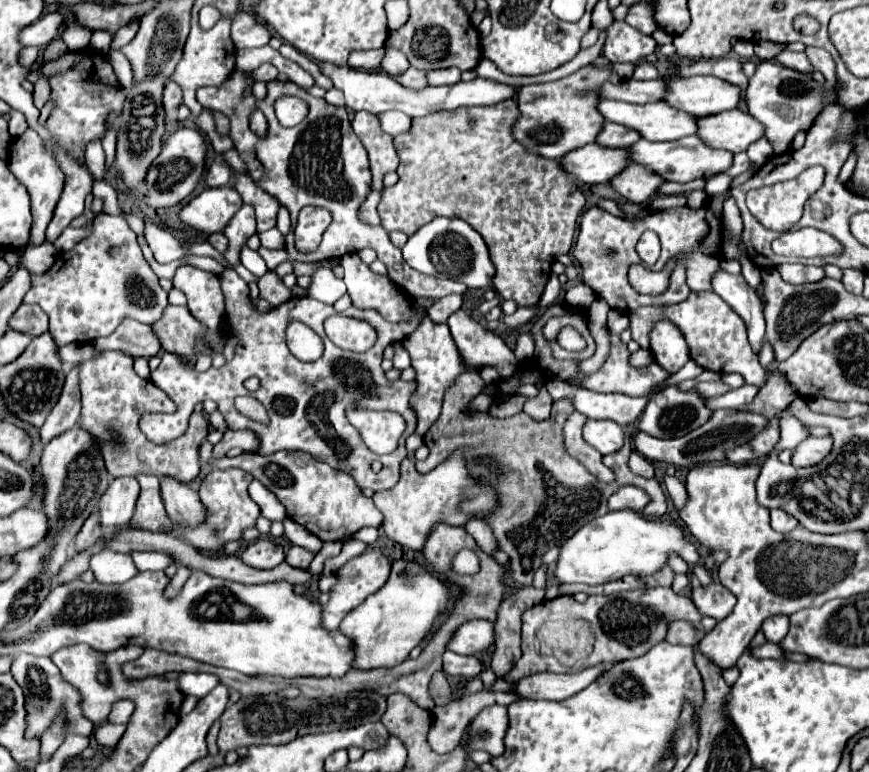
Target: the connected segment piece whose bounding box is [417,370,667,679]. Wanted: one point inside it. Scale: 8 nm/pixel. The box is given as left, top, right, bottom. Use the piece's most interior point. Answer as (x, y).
(547, 495)

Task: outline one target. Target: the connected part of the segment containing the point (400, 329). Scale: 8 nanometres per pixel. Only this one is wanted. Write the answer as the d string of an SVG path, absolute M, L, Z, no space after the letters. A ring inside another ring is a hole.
M225 269L221 273L221 289L225 295L225 323L219 329L219 335L223 341L237 339L233 359L221 369L209 369L205 373L199 373L193 367L189 367L183 357L165 351L161 357L161 365L155 371L151 371L151 381L159 385L159 389L163 389L171 397L171 401L177 405L177 411L175 413L145 413L141 417L139 427L147 435L147 439L155 443L163 443L163 441L173 441L175 437L183 435L187 429L187 421L193 411L193 405L205 399L213 399L219 405L219 411L223 413L229 429L251 429L257 433L257 437L261 439L259 453L267 455L281 449L305 451L313 455L317 461L329 463L331 467L351 473L355 481L363 487L369 487L373 491L391 489L399 481L399 465L407 457L405 439L415 431L417 415L411 407L415 381L411 383L389 381L385 377L385 371L381 367L383 345L389 345L397 339L407 337L419 323L419 315L423 315L433 305L433 301L415 297L413 307L417 311L417 317L413 317L409 323L389 323L383 317L379 317L379 313L373 309L367 309L367 311L361 311L355 307L347 309L347 315L367 321L379 335L371 349L363 353L353 353L353 351L345 351L333 345L323 331L323 321L327 319L327 313L333 311L331 305L325 305L311 297L291 297L287 303L279 307L271 307L267 313L263 313L257 309L255 301L251 301L247 283L233 269ZM293 319L303 321L323 339L325 351L321 359L313 363L303 363L289 351L285 343L285 329L289 321ZM249 377L257 377L261 381L257 391L245 389L243 381ZM239 395L251 395L257 401L261 401L269 413L269 425L261 425L249 417L243 417L235 409L235 403L233 403L235 397ZM349 405L359 407L359 409L397 411L407 421L407 429L395 453L379 457L379 461L383 463L383 469L379 473L373 473L371 469L371 461L377 459L377 455L367 449L359 431L345 417L345 409Z

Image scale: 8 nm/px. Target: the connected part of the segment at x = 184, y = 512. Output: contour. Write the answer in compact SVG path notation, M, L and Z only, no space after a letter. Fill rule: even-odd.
M161 477L161 497L171 521L181 525L199 525L205 517L205 509L197 491L175 477Z

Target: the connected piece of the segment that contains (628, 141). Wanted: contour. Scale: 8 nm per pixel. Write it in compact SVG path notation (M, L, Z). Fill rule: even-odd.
M607 123L603 127L603 133L599 133L599 145L605 147L629 147L633 143L637 143L641 139L641 135L635 129L629 129L625 125L619 123Z

